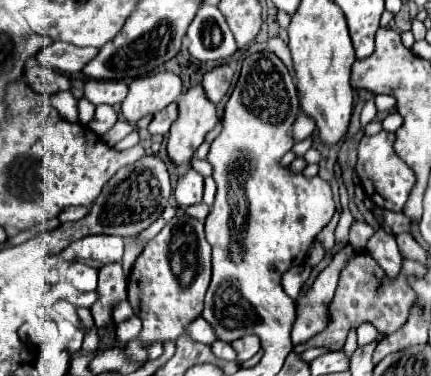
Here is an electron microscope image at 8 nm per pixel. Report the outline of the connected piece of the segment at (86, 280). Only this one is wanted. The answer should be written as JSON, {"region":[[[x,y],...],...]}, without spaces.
{"region":[[[72,262],[66,274],[66,280],[80,292],[96,290],[96,278],[98,278],[98,270],[82,262]]]}

